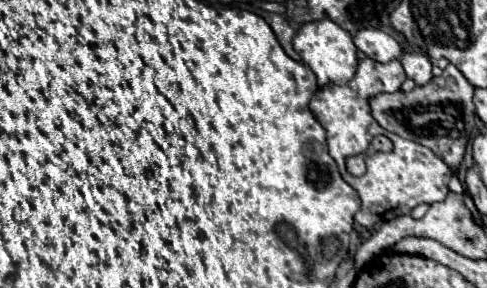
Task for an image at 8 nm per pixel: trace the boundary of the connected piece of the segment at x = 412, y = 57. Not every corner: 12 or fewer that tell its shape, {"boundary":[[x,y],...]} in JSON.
{"boundary":[[405,52],[401,64],[419,86],[433,78],[433,64],[423,52]]}

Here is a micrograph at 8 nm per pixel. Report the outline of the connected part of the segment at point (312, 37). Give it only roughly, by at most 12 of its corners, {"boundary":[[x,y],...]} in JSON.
{"boundary":[[333,20],[303,24],[293,48],[319,86],[355,74],[357,48]]}

